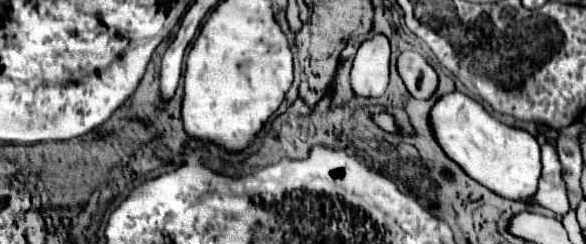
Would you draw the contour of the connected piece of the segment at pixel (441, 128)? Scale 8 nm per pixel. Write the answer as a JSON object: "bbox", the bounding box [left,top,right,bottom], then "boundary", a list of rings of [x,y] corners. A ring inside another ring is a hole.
{"bbox":[432,92,542,204],"boundary":[[[462,92],[446,94],[436,102],[432,108],[432,126],[442,150],[458,162],[470,178],[508,200],[526,204],[532,200],[542,176],[540,144],[534,134],[498,122],[482,104]]]}

